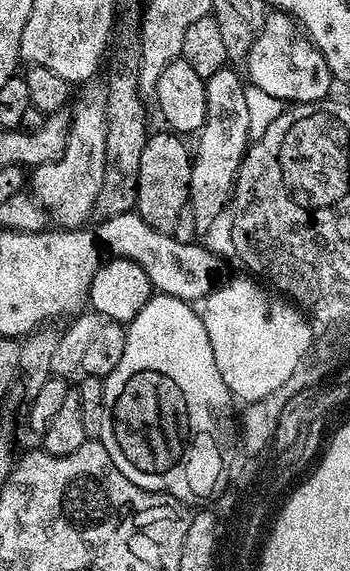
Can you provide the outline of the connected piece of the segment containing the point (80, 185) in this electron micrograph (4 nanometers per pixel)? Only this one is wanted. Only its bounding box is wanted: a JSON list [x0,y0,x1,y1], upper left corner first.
[28,84,107,230]

